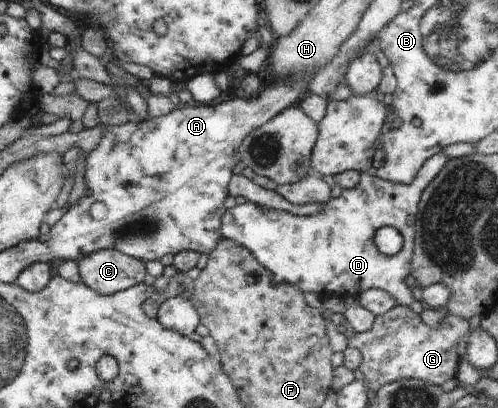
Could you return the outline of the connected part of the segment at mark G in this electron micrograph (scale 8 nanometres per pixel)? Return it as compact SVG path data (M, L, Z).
M394 306L384 315L375 316L371 329L365 332L356 332L348 339L348 348L356 348L361 353L360 373L363 375L362 381L368 383L372 391L378 391L383 385L397 382L398 380L419 379L431 384L441 386L456 377L459 366L458 351L456 344L461 339L466 339L469 330L468 320L448 315L444 317L438 329L431 329L424 324L420 315L415 314L410 306Z

